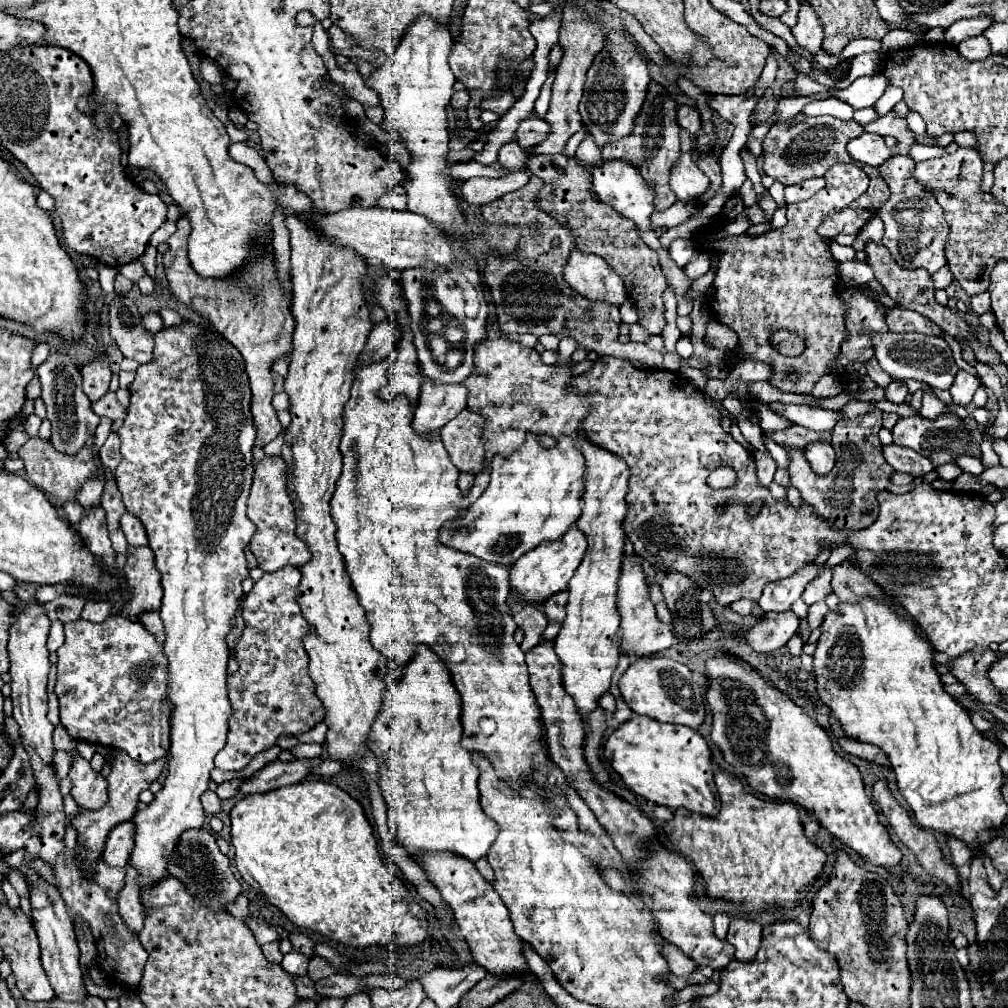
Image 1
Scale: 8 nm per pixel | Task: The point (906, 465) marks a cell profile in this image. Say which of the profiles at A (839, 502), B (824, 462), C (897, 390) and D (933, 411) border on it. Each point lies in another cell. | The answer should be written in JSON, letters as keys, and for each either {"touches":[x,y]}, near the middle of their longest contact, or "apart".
{"A":{"touches":[884,459]},"B":"apart","C":"apart","D":"apart"}

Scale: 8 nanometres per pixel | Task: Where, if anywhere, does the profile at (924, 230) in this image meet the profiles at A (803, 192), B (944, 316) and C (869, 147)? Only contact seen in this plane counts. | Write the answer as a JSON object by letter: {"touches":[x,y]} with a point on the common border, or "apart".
{"A":"apart","B":{"touches":[899,264]},"C":{"touches":[884,161]}}

